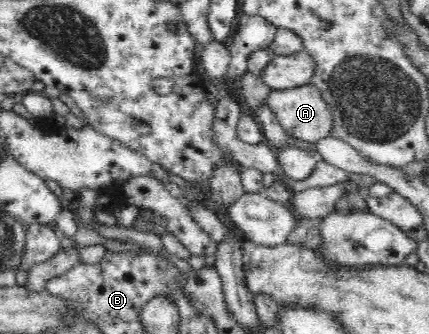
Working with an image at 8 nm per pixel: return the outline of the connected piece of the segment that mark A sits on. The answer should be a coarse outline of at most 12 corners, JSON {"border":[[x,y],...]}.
{"border":[[311,83],[271,90],[266,104],[292,137],[331,136],[332,113]]}

